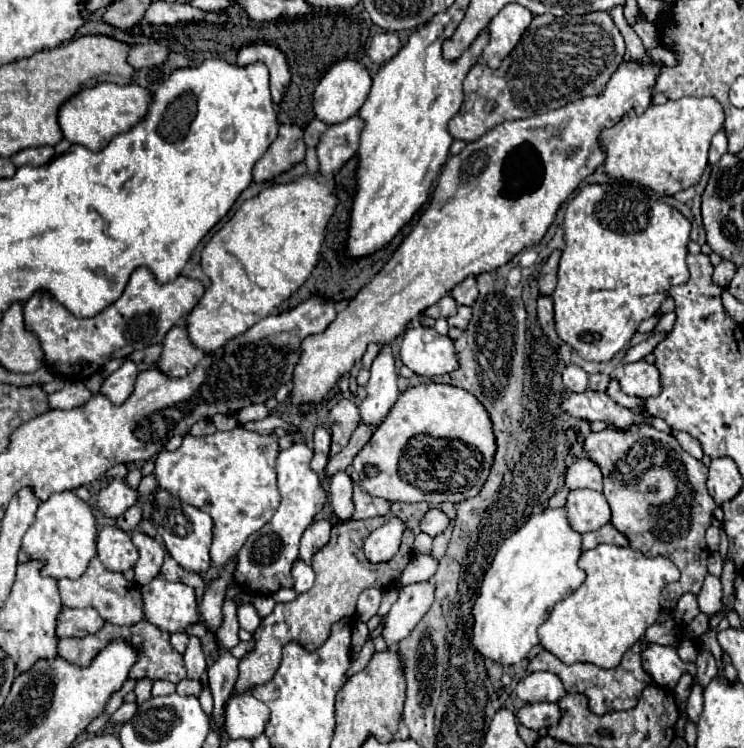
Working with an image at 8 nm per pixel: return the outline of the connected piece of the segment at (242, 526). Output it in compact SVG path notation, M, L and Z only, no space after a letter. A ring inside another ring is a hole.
M236 427L232 431L216 431L206 437L186 435L180 449L164 449L156 457L154 477L158 481L158 489L168 491L172 497L194 505L214 519L214 543L210 549L212 567L204 573L206 583L220 573L220 567L224 567L228 559L238 555L248 535L264 527L280 505L274 471L276 455L276 437Z

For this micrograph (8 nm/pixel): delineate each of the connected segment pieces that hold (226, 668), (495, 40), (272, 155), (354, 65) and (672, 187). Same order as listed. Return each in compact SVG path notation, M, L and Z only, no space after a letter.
M218 649L214 665L208 667L208 685L214 697L214 723L222 731L224 729L224 705L232 695L234 683L238 679L238 659L230 655L230 651Z
M518 3L506 5L490 21L490 25L488 25L490 43L482 53L482 59L486 61L486 65L490 69L500 67L502 59L512 51L512 47L516 47L518 39L522 37L522 33L526 31L530 21L532 21L532 13Z
M280 125L278 137L268 147L266 155L254 165L254 183L270 181L276 175L292 169L296 163L304 161L304 141L302 141L302 129L296 125Z
M344 59L340 63L332 65L328 69L328 73L320 79L320 83L316 85L316 91L314 91L314 113L316 113L316 119L320 119L326 125L336 125L336 123L342 123L342 121L350 119L352 115L358 113L358 109L366 101L370 85L372 85L372 77L358 61Z
M682 97L676 101L666 101L664 105L650 105L642 115L636 115L634 111L628 111L620 123L616 123L610 129L604 129L600 133L600 147L606 151L604 171L612 179L626 179L636 181L654 193L662 195L674 195L682 189L688 189L696 185L708 165L708 147L716 131L722 129L724 123L724 111L720 103L712 97Z

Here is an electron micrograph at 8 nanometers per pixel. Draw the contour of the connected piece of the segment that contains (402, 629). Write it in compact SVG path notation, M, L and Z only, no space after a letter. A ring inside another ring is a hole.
M428 581L400 589L400 597L392 605L382 629L382 637L388 647L400 643L404 637L410 635L410 631L420 623L420 619L430 609L432 599L434 587Z

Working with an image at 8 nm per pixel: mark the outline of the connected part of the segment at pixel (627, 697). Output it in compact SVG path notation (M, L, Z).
M644 641L632 645L618 667L614 669L602 669L602 667L596 667L592 663L574 663L574 665L564 665L558 657L554 657L550 651L542 651L540 655L536 655L530 663L528 663L528 673L534 673L534 671L550 671L554 675L560 677L560 681L564 683L566 691L568 693L582 693L590 699L590 709L596 713L596 715L604 715L608 711L624 711L624 709L632 709L640 695L642 695L642 689L652 683L650 675L642 669L642 659L640 659L640 651L646 647Z

